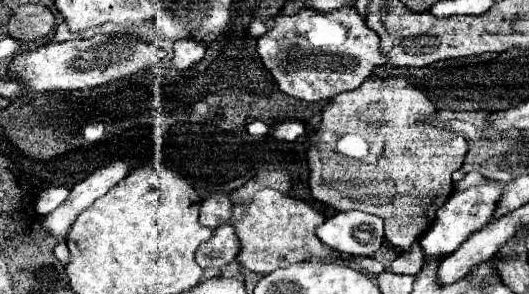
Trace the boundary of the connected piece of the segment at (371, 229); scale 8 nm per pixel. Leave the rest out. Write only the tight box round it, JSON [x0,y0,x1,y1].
[316,211,384,257]

